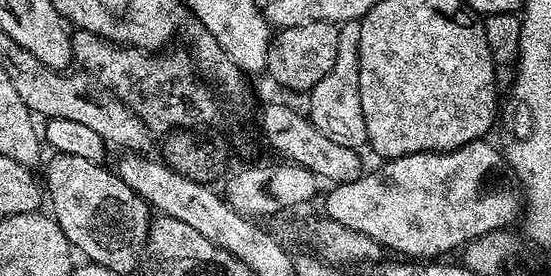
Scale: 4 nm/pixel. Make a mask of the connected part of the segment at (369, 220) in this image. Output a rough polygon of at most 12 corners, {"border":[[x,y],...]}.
{"border":[[484,139],[332,184],[326,216],[407,259],[521,217]]}

